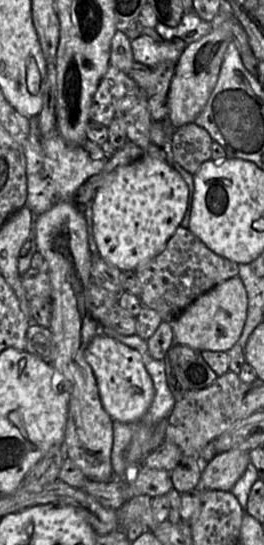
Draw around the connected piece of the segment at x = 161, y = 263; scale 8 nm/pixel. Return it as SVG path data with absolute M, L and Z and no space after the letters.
M179 226L165 249L134 271L142 285L139 297L142 305L157 311L164 322L171 323L199 296L221 282L238 276L239 264L217 255L189 228Z

